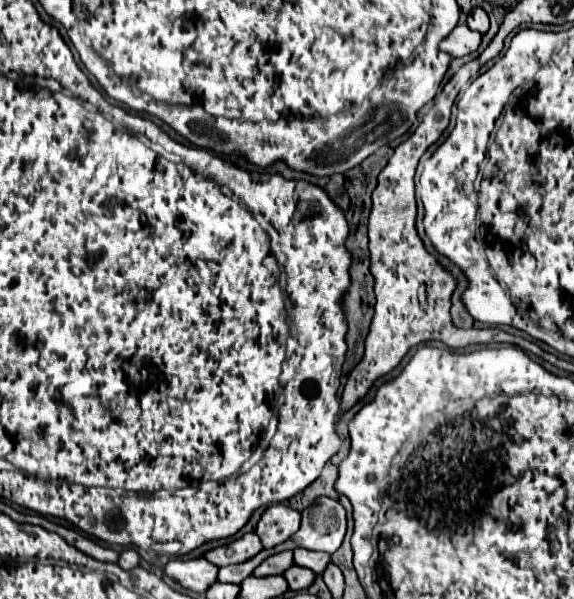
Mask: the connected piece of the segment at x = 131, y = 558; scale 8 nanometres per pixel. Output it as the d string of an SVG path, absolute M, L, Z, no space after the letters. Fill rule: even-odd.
M126 550L126 552L120 554L118 566L120 566L122 570L132 570L132 568L136 568L138 564L140 564L140 556L138 556L136 550Z

